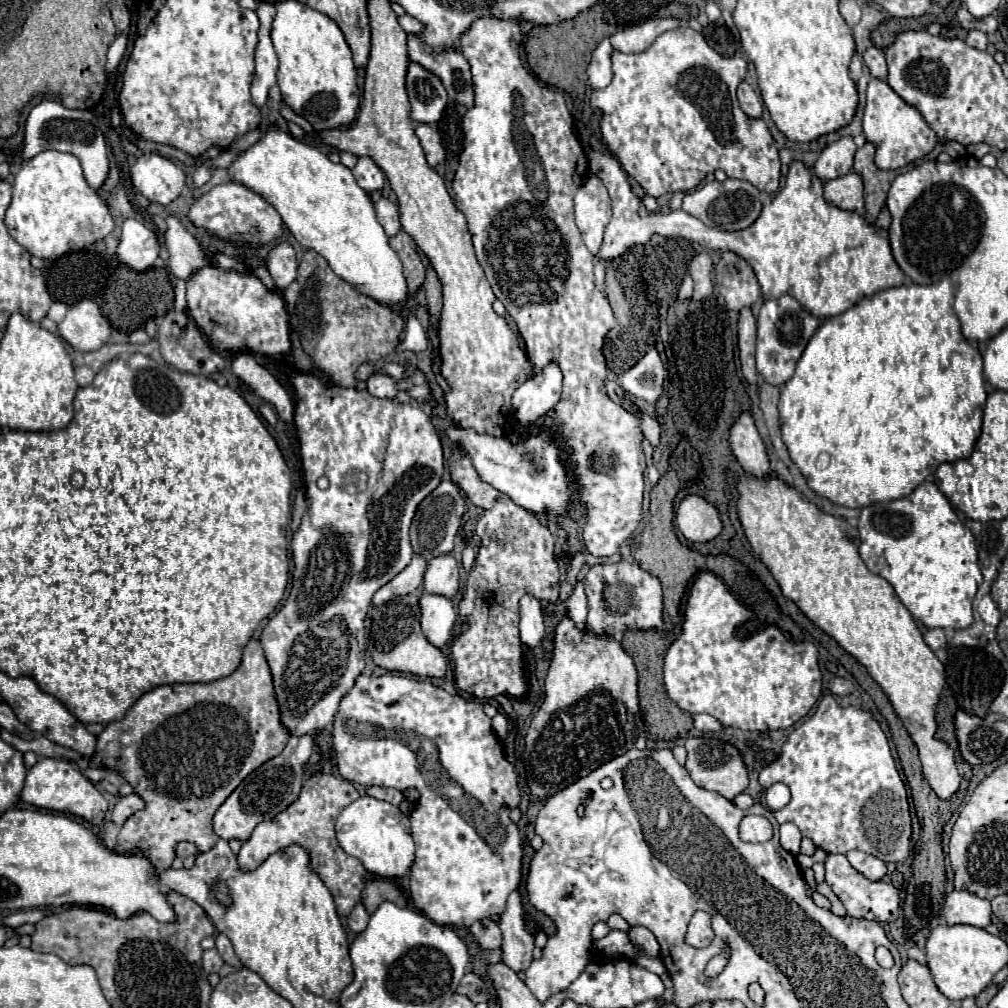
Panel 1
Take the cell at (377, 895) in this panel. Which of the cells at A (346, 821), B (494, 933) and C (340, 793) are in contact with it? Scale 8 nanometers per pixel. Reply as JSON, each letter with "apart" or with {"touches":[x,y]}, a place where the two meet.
{"A":{"touches":[383,876]},"B":"apart","C":{"touches":[361,889]}}

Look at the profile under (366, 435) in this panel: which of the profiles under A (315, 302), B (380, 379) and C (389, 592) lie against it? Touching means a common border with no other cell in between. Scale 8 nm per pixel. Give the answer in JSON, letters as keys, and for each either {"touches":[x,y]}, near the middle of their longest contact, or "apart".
{"A":{"touches":[342,386]},"B":{"touches":[378,396]},"C":{"touches":[390,580]}}

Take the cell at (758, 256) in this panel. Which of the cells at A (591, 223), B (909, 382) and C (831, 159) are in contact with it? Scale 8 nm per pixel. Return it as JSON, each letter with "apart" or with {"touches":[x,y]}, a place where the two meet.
{"A":{"touches":[610,207]},"B":{"touches":[863,297]},"C":{"touches":[817,175]}}

